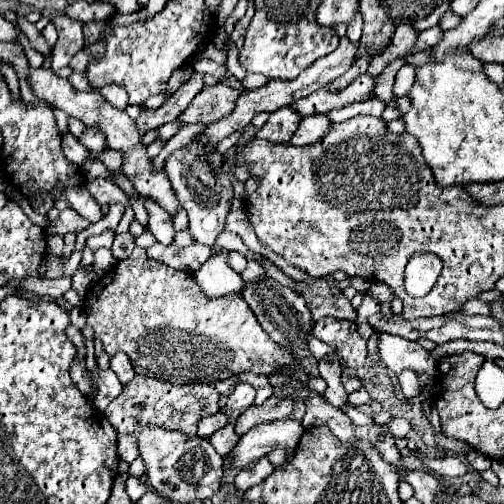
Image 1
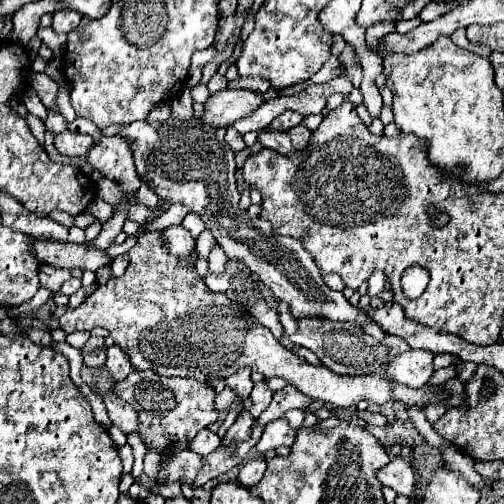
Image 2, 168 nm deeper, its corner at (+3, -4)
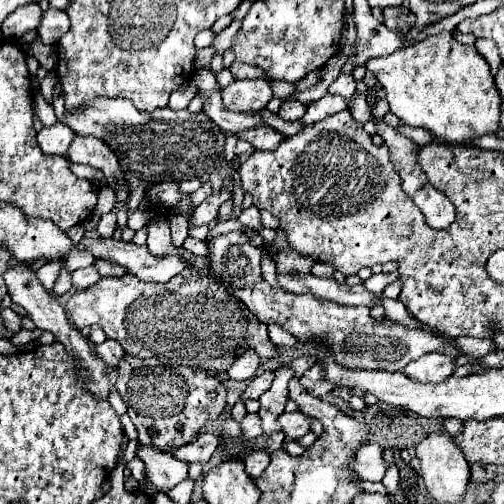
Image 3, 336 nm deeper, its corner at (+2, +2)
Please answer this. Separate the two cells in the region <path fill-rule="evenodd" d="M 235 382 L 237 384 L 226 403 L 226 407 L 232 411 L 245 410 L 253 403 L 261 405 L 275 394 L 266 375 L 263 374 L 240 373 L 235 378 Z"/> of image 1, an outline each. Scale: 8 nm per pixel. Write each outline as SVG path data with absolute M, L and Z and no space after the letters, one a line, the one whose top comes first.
M240 373L235 378L236 383L246 383L254 388L256 393L256 405L261 405L267 398L275 394L273 387L267 381L266 375L253 373Z
M237 383L227 401L229 410L245 410L256 401L256 393L251 385L246 383Z

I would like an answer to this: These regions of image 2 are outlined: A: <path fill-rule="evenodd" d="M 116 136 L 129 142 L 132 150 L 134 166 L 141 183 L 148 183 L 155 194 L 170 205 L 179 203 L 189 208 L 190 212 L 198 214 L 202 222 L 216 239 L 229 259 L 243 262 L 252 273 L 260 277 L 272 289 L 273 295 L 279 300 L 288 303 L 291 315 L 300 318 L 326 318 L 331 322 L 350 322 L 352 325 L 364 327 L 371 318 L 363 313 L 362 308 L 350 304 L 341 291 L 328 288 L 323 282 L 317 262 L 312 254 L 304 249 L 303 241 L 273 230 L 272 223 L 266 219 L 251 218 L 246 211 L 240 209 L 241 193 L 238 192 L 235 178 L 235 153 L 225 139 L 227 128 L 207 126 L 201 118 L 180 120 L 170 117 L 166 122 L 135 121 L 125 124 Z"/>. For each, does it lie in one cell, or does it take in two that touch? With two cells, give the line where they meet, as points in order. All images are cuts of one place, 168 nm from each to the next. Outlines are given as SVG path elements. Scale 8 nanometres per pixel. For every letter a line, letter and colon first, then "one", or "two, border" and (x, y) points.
A: one

